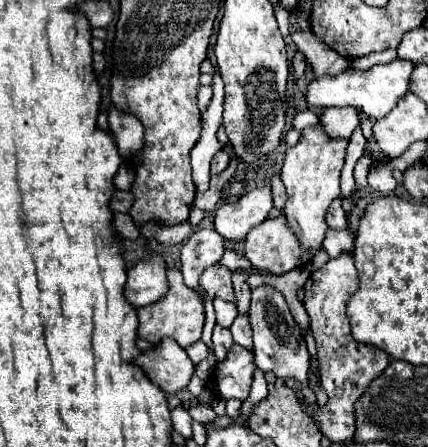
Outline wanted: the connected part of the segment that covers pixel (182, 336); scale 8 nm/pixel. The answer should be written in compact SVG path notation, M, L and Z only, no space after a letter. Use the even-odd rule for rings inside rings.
M169 268L167 272L169 276L169 284L171 290L165 298L161 298L161 302L155 302L153 306L143 306L137 308L139 314L139 336L143 336L145 340L159 344L161 338L169 336L173 340L177 340L183 348L195 344L197 340L201 340L201 332L203 332L203 324L205 324L205 302L203 296L195 290L191 290L185 282L183 282L183 274L177 268Z

